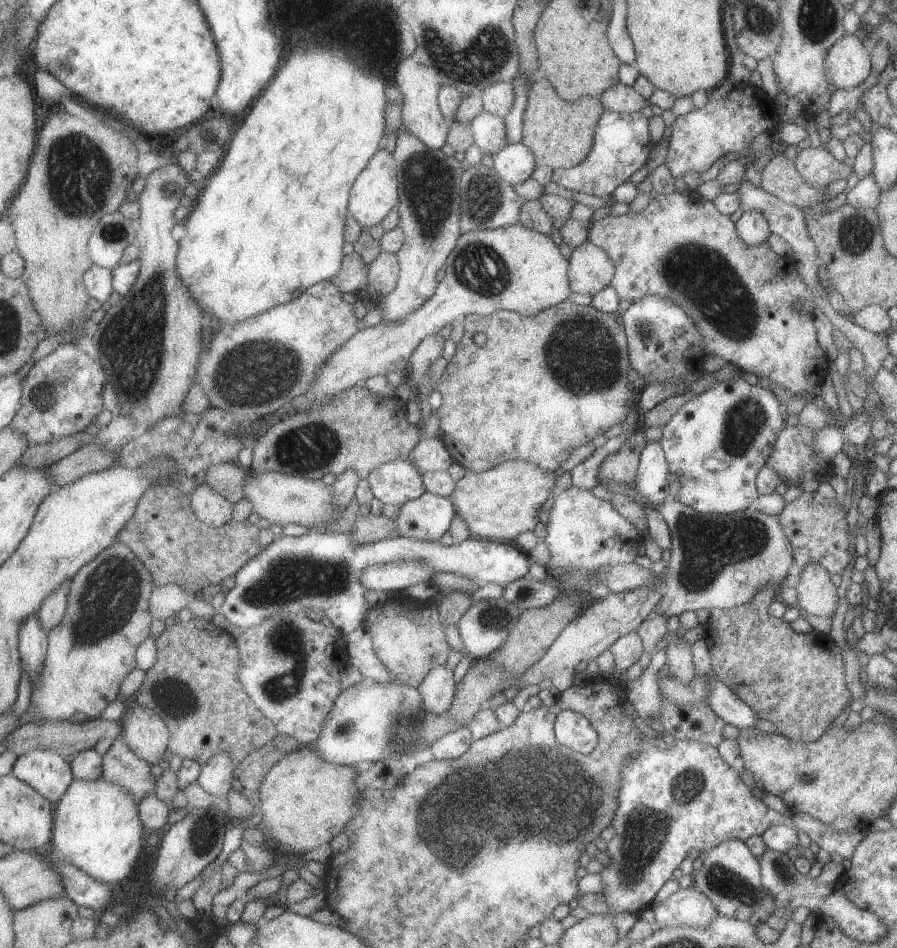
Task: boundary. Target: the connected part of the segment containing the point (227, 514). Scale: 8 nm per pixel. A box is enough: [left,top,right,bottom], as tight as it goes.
[190,484,235,527]

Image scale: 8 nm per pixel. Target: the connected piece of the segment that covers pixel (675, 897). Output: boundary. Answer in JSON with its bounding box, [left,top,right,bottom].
[653,886,718,928]

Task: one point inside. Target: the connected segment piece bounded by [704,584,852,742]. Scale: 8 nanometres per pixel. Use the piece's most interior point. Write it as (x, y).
(796, 681)

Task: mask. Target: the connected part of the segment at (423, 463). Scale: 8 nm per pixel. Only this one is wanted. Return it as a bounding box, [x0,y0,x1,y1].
[412,435,454,472]

